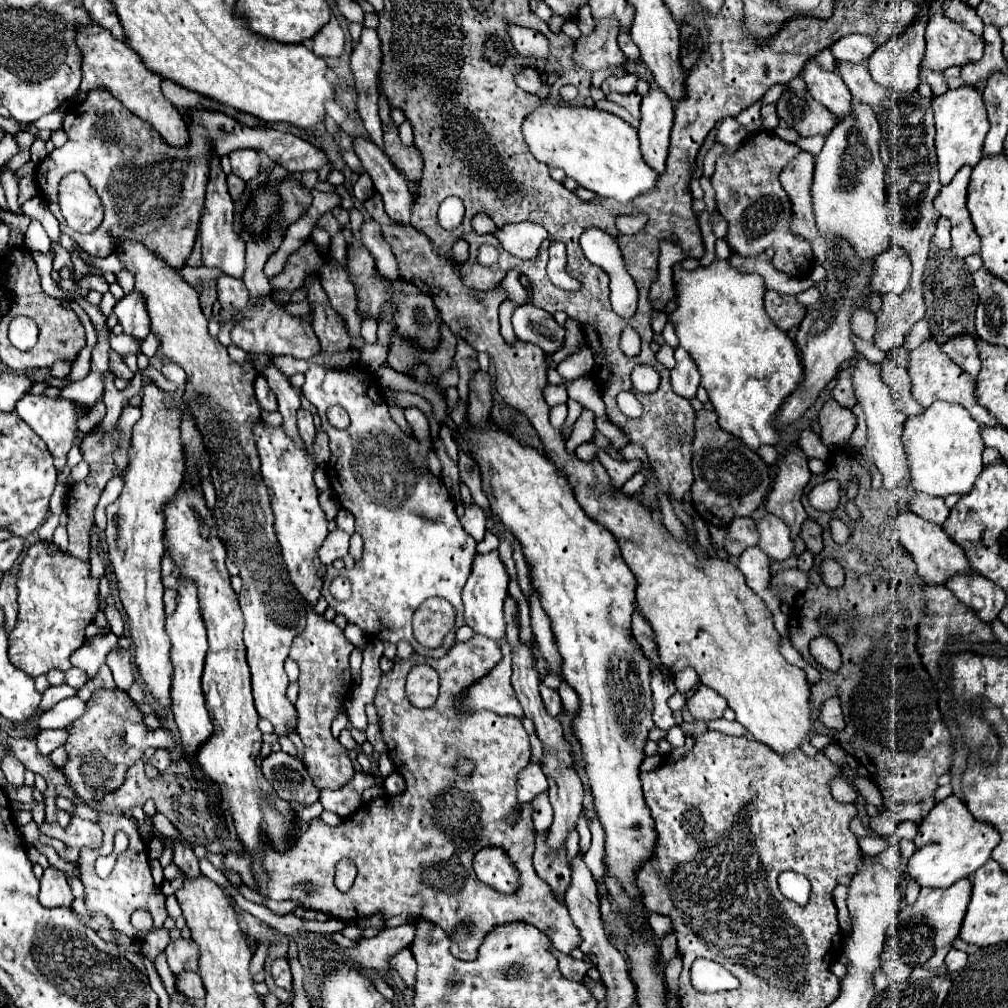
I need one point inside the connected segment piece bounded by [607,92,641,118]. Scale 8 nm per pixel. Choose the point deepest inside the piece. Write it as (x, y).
(631, 101)

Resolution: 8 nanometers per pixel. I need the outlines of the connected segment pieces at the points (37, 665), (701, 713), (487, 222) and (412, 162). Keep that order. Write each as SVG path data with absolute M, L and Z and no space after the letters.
M53 542L29 548L17 574L17 626L9 634L9 660L29 676L47 674L51 668L67 672L69 656L85 644L85 628L99 614L99 580L89 576L89 564L59 550Z
M699 686L691 700L687 700L687 708L695 720L713 720L721 718L728 705L725 698L707 686Z
M477 214L472 219L471 224L474 229L485 228L485 232L481 232L483 234L487 234L487 233L489 234L491 233L492 230L498 230L493 220L491 220L491 218L489 218L489 216L487 216L486 214Z
M393 122L383 130L385 130L385 150L393 158L395 167L401 171L406 181L412 181L416 186L419 186L421 168L423 168L421 154L415 148L405 148L401 144L397 126Z

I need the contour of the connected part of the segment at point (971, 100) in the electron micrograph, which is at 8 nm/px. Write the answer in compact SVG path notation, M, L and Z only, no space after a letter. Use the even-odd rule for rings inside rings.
M963 84L957 90L947 90L941 96L935 96L931 102L931 110L935 114L935 148L939 158L941 184L947 184L961 166L975 166L983 156L983 140L989 130L987 110L981 98L981 92L973 86Z

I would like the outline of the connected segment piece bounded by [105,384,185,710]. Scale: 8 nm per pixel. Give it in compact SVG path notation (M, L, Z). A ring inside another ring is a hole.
M155 384L143 390L143 416L133 426L133 440L129 448L129 466L125 470L125 488L121 496L107 506L105 540L109 546L109 562L119 582L119 596L129 616L129 632L137 646L135 662L143 676L147 690L159 700L165 710L171 704L171 642L165 634L163 610L163 584L161 584L161 558L165 552L163 508L171 502L183 484L183 448L179 442L179 410L163 404L165 392Z

